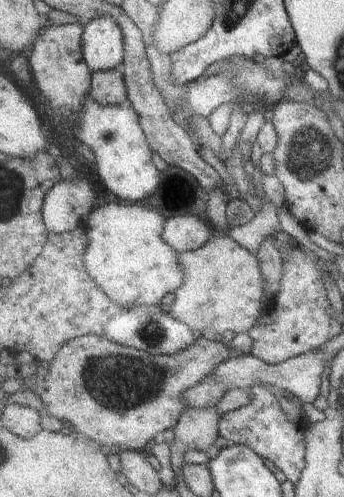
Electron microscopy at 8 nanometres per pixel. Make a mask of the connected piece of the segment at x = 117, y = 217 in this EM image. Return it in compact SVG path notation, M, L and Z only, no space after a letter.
M119 200L97 206L89 215L87 227L84 229L88 240L83 255L85 266L108 297L122 308L159 306L166 293L174 293L182 285L183 271L179 264L179 253L162 237L165 221L156 209L142 207L140 203Z

